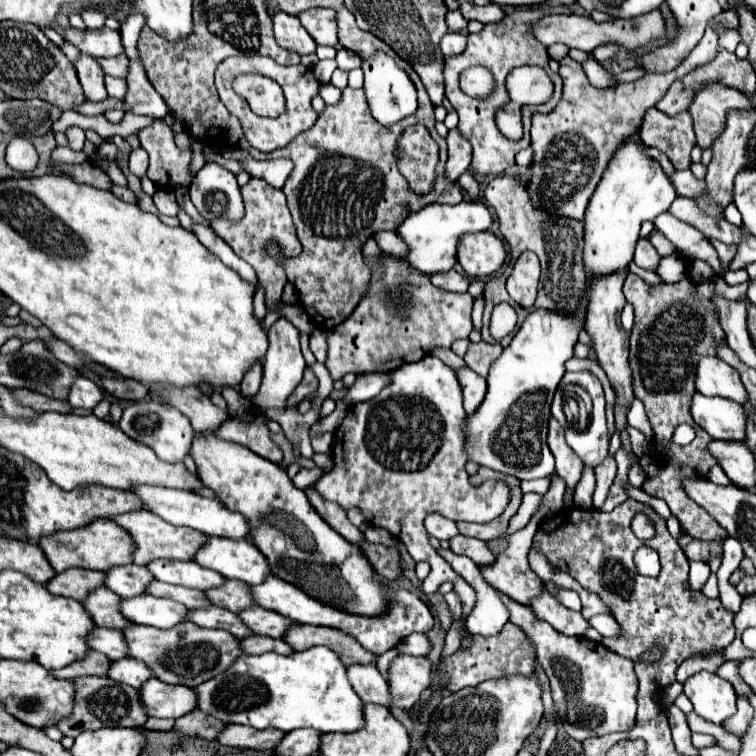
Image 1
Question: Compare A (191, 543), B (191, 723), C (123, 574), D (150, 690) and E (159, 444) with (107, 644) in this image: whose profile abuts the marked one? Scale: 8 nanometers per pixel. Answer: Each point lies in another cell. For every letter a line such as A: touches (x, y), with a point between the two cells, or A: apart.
A: apart
B: apart
C: apart
D: apart
E: apart

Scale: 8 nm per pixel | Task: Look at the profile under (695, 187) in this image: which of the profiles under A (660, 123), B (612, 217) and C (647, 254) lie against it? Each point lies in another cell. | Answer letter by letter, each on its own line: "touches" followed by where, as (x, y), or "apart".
A: touches (681, 170)
B: touches (672, 185)
C: apart

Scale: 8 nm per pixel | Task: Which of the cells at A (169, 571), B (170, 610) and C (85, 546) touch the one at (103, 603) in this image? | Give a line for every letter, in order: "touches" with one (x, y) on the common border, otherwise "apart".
A: apart
B: touches (120, 612)
C: apart

